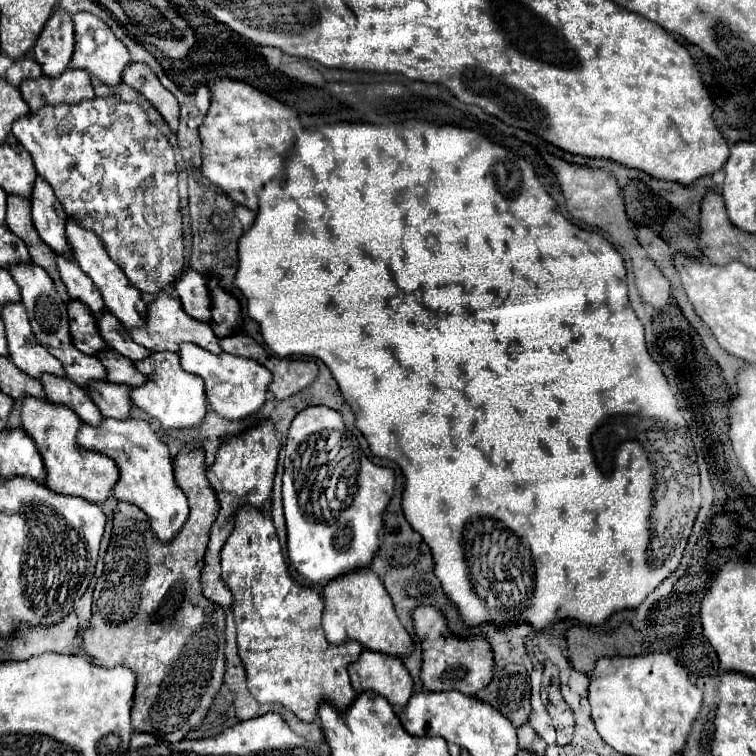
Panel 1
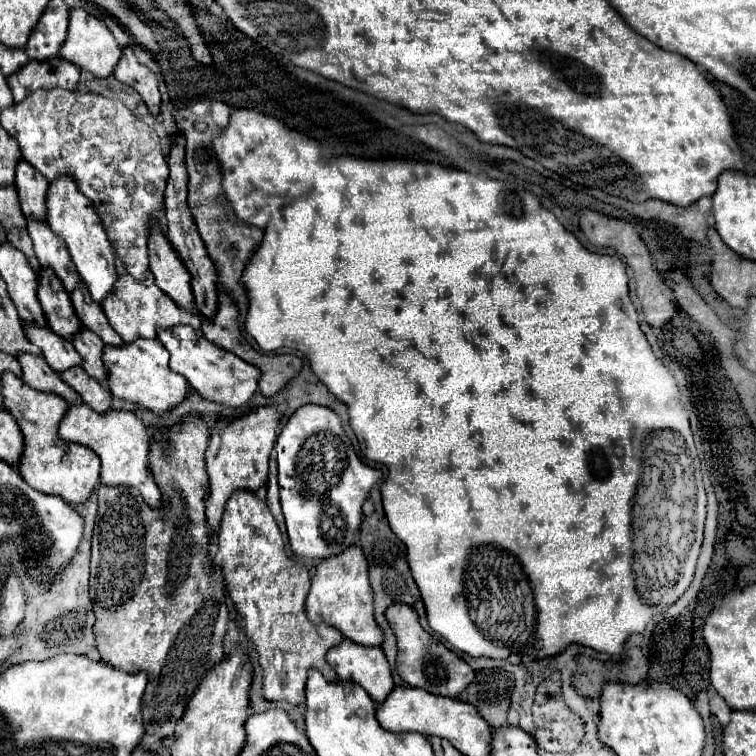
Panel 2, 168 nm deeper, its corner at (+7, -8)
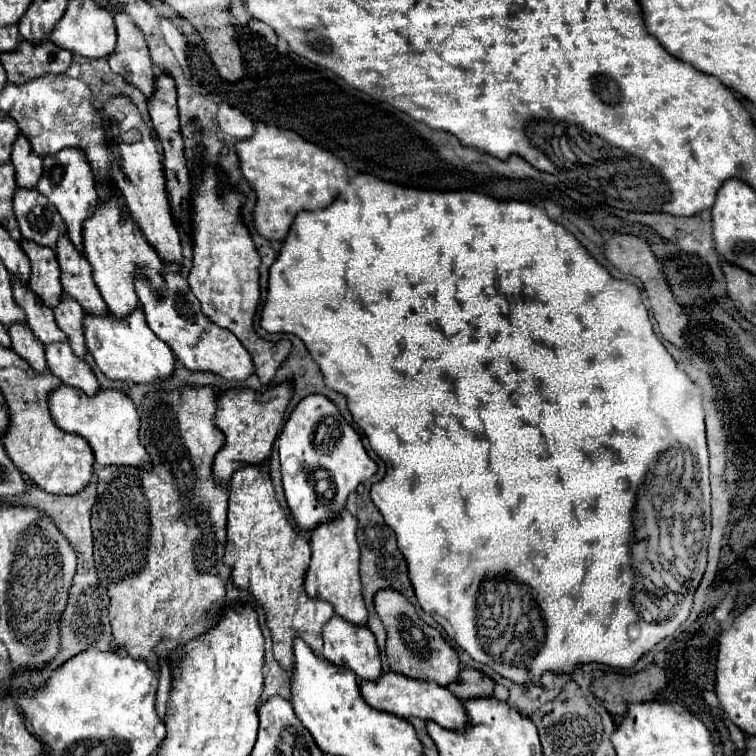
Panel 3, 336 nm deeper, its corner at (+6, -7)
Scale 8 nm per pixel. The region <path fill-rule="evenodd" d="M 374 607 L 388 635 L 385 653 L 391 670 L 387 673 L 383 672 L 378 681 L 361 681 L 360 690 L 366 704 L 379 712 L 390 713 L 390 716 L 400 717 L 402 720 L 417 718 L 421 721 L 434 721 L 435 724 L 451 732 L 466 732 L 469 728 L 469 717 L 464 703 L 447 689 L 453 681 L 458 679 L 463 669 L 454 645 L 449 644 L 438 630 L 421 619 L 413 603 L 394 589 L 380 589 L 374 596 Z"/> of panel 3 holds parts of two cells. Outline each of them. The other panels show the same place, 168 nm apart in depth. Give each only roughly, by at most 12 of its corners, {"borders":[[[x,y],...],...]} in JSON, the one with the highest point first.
{"borders":[[[394,589],[374,607],[391,671],[447,688],[463,665],[454,645]],[[390,670],[361,681],[366,704],[402,720],[469,728],[447,687]]]}

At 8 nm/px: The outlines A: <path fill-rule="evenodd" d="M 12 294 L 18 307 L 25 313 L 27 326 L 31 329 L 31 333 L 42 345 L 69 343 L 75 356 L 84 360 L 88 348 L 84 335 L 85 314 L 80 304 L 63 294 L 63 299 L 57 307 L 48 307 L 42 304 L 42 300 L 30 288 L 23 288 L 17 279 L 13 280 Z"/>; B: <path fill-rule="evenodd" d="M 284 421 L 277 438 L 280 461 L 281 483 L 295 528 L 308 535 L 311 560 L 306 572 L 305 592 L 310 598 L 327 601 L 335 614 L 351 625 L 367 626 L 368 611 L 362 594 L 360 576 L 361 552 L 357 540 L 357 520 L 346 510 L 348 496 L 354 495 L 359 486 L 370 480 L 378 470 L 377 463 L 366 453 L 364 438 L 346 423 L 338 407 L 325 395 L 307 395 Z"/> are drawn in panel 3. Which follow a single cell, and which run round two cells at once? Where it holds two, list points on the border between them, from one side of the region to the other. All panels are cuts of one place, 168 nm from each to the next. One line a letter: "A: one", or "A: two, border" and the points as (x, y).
A: two, border (53, 308), (52, 312), (55, 323), (66, 335), (68, 342)
B: two, border (345, 509), (333, 521), (320, 524), (308, 535)

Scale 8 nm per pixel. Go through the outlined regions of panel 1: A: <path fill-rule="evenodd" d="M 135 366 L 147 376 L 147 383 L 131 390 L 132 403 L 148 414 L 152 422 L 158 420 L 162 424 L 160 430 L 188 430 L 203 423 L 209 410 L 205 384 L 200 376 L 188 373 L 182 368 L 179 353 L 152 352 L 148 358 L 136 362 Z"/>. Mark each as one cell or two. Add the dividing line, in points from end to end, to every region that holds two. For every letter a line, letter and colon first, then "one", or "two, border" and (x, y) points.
A: one

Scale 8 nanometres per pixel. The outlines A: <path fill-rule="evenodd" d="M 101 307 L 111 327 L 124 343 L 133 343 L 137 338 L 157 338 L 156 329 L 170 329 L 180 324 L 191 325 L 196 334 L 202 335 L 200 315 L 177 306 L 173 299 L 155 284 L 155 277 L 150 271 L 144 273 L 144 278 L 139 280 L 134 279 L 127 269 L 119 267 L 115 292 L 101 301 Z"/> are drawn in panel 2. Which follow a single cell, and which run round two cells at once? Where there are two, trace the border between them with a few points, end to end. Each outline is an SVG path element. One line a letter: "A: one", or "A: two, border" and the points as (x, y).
A: one

